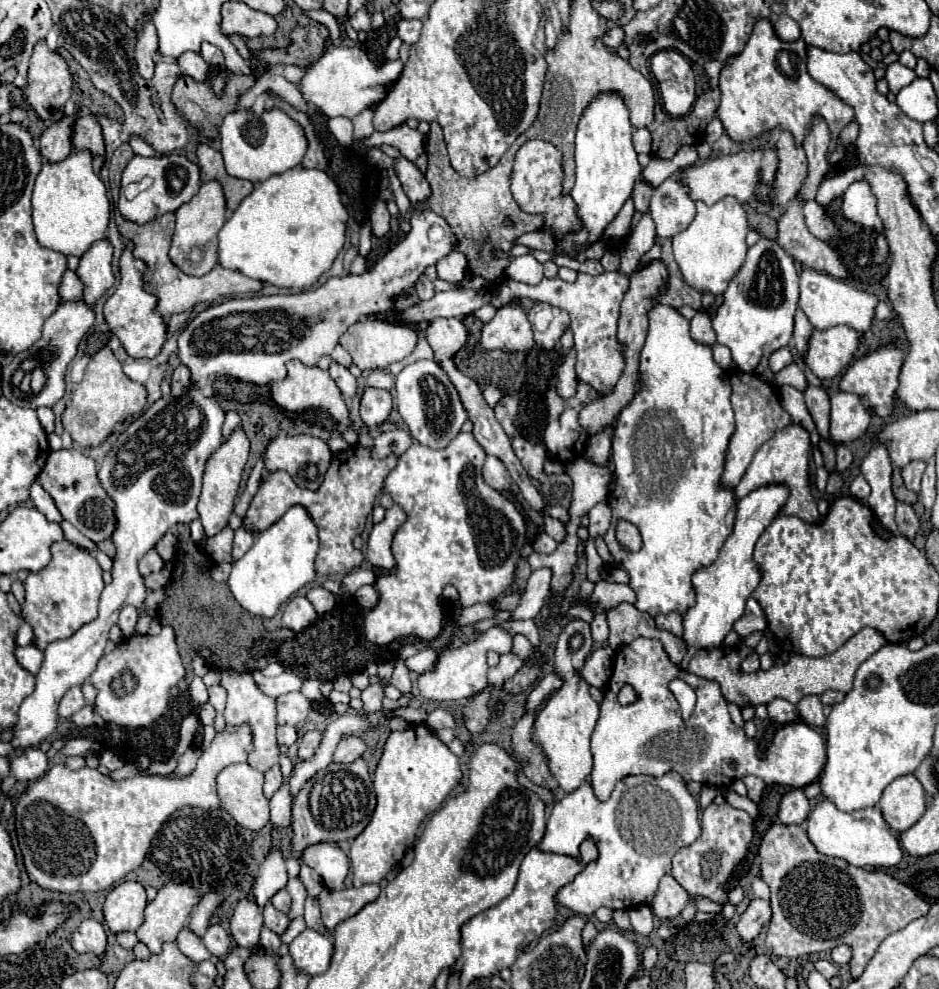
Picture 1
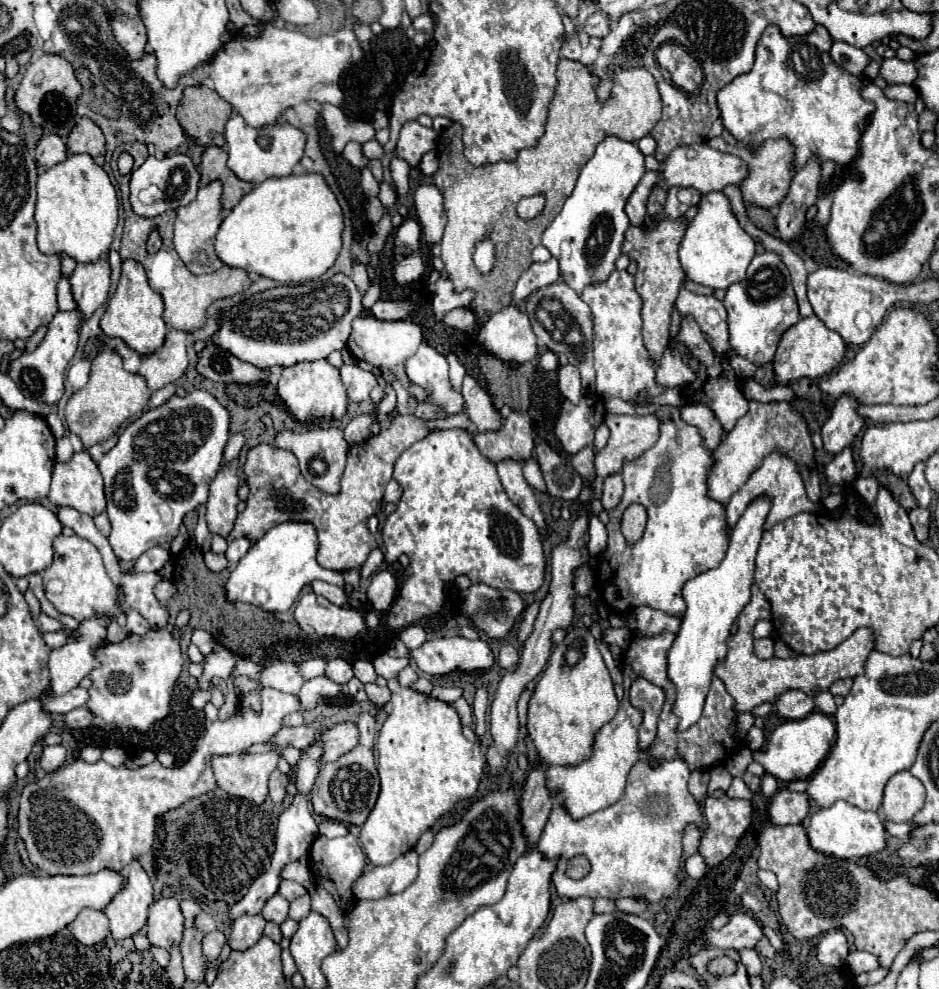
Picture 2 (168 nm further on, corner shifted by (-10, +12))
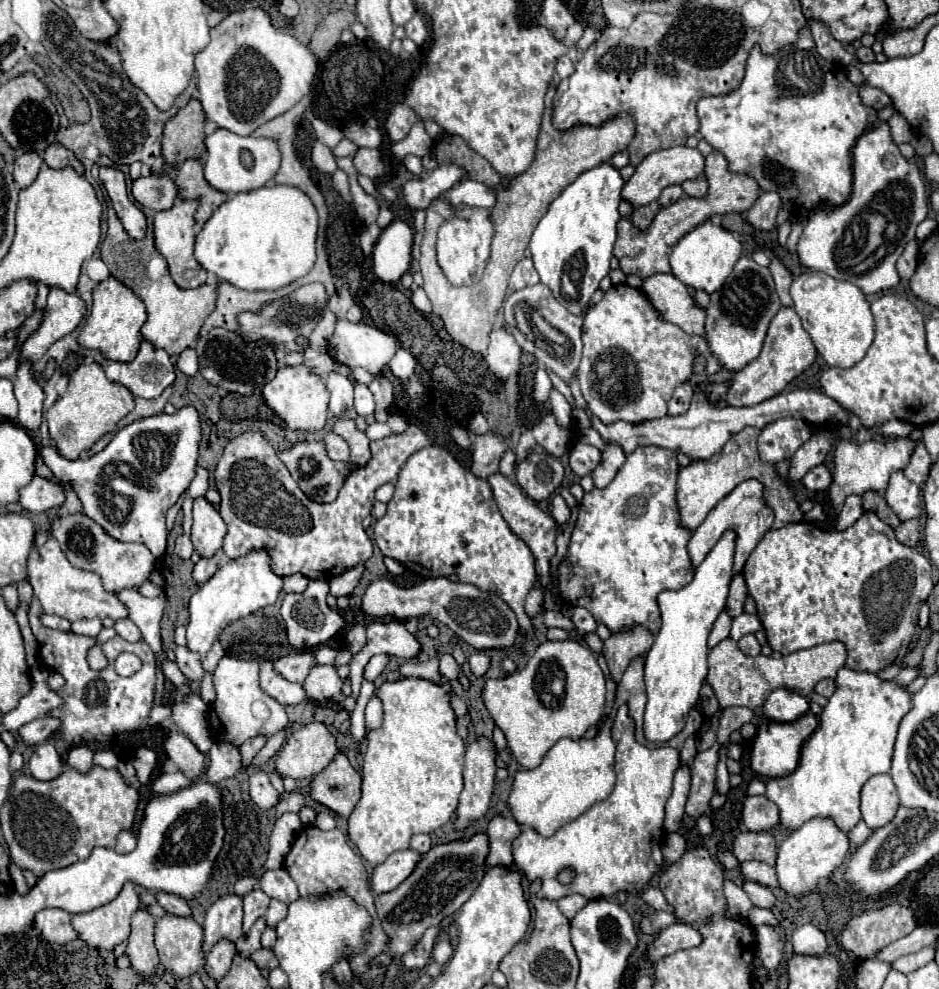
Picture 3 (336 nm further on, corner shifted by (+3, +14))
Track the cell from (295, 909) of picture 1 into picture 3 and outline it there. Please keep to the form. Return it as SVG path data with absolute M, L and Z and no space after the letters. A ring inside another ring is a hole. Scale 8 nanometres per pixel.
M271 900L267 912L265 912L265 920L267 920L267 926L277 926L277 922L283 920L283 916L287 916L287 904L281 902L281 900Z

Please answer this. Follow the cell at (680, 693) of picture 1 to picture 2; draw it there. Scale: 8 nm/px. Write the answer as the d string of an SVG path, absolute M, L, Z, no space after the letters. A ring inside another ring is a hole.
M762 494L754 498L752 504L748 504L746 512L736 522L736 526L732 528L732 540L720 566L688 580L682 590L686 612L682 618L680 632L676 634L676 640L668 654L668 678L678 688L678 698L674 704L674 712L680 716L678 730L686 730L698 722L704 698L710 688L710 680L714 676L714 666L718 660L726 656L726 638L730 636L730 628L736 622L742 608L750 602L750 588L754 584L754 568L756 568L754 560L770 508L772 508L770 496Z

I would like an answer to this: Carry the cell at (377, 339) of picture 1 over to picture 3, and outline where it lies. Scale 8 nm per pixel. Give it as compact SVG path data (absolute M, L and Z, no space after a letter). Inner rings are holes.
M337 320L335 332L329 338L329 346L327 346L329 354L333 360L337 360L339 364L345 364L349 368L365 368L369 374L377 376L381 372L383 366L387 366L391 362L391 358L397 352L397 340L391 334L385 334L383 330L369 326L365 322L353 324L349 320Z

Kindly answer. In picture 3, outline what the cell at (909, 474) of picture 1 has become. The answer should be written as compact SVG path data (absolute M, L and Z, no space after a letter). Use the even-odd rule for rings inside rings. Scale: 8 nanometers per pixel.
M901 470L891 474L889 486L883 496L887 506L897 514L901 522L921 516L921 490L917 484L909 482Z

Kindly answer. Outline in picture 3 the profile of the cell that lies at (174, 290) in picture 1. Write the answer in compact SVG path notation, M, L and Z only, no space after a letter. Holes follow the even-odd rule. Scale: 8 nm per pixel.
M107 210L107 236L101 244L101 260L107 264L113 278L123 282L127 288L135 292L137 298L147 308L147 322L141 328L141 336L145 342L149 342L153 348L163 348L169 356L181 354L185 348L195 346L201 326L205 324L207 316L215 310L215 286L203 284L203 288L195 290L181 290L167 272L167 262L159 252L155 252L153 244L153 228L149 222L147 236L143 240L133 240L119 218L115 216L115 210Z

